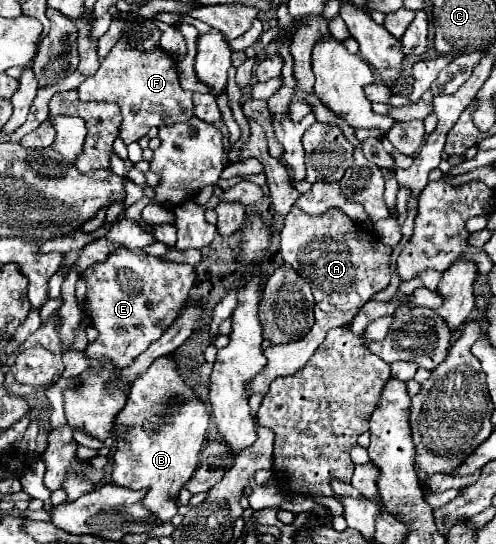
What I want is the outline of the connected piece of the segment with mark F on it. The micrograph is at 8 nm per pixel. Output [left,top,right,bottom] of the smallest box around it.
[78,39,194,145]

